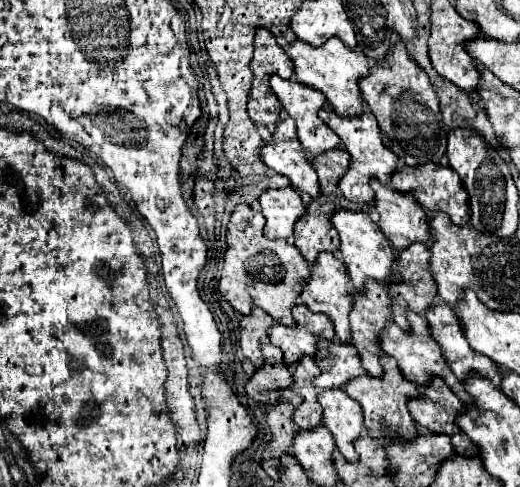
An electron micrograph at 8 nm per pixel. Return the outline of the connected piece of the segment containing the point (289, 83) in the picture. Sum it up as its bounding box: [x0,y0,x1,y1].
[270,75,340,155]

